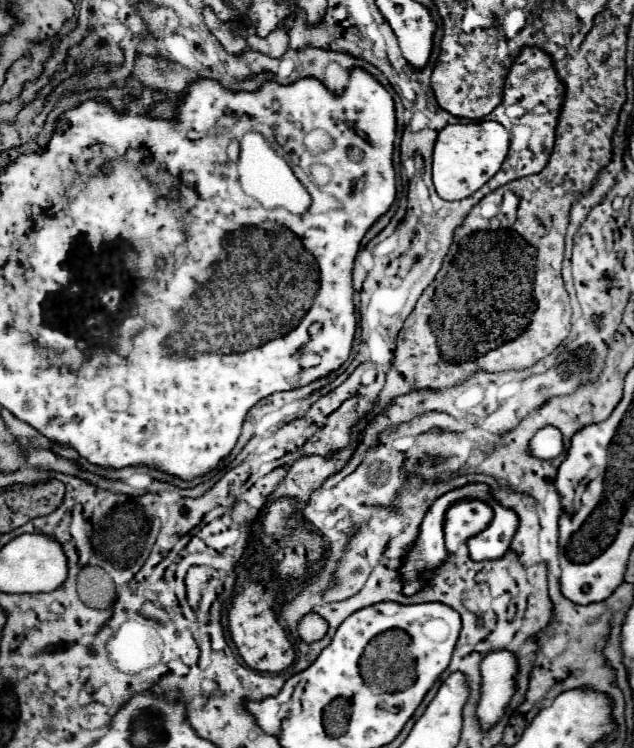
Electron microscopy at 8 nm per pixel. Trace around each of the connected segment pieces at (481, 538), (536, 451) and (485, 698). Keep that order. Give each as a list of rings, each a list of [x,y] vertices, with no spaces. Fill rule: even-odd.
[[[504,506],[492,508],[494,518],[490,520],[488,528],[480,534],[472,536],[466,544],[470,550],[472,560],[484,560],[484,558],[500,558],[510,548],[512,536],[518,528],[518,518],[514,512],[506,510]]]
[[[544,426],[536,430],[536,434],[528,442],[528,454],[540,460],[552,460],[558,458],[564,452],[562,432],[556,426]]]
[[[496,650],[482,658],[482,694],[476,706],[476,718],[480,730],[488,732],[496,722],[502,720],[510,698],[516,692],[518,664],[510,650]]]

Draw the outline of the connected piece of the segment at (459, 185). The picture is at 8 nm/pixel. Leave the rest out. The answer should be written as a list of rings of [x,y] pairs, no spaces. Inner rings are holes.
[[[492,120],[444,126],[436,138],[434,156],[432,156],[432,182],[434,182],[438,196],[442,200],[462,200],[462,198],[474,194],[478,188],[482,188],[500,170],[500,166],[508,154],[508,140],[510,140],[510,132],[502,130],[500,122],[492,122]]]

